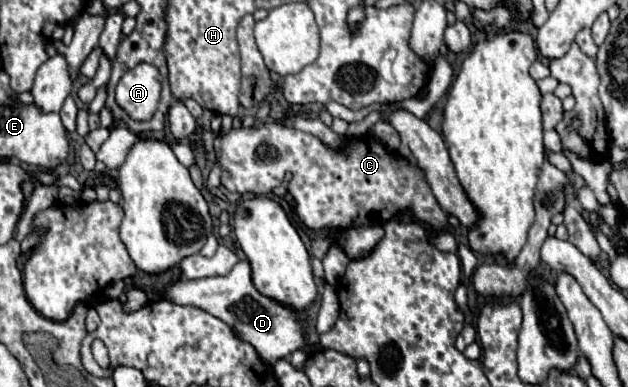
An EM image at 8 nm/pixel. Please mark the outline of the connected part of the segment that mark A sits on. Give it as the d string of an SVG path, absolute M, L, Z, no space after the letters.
M139 63L117 83L115 101L131 119L147 121L159 105L161 81L163 77L155 65Z

